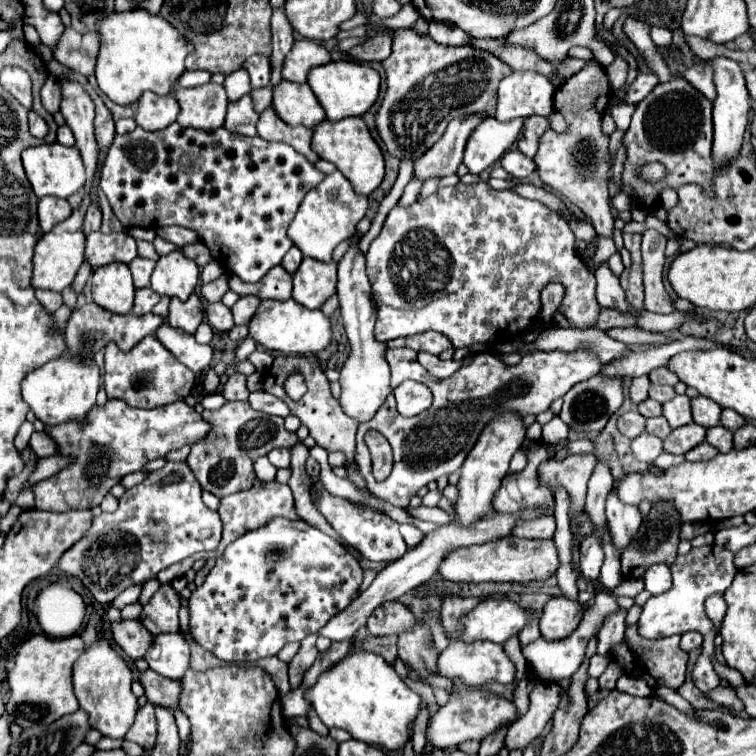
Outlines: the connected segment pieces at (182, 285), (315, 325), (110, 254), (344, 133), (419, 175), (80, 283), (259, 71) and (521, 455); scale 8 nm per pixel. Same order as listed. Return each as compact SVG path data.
M173 250L157 260L151 276L151 288L161 296L177 296L187 300L199 282L199 266L187 260L181 250Z
M263 300L253 320L249 322L249 336L267 350L275 350L287 356L309 356L323 352L333 342L333 326L329 316L325 316L321 310L307 310L295 300Z
M91 232L85 242L85 260L93 268L99 268L109 262L125 262L129 264L137 256L135 240L121 232L121 234L103 234Z
M343 118L339 122L321 122L313 128L313 140L311 140L313 150L319 154L319 158L333 162L343 176L353 184L357 194L369 196L383 180L385 176L385 160L383 152L377 146L377 142L371 138L369 128L365 126L363 118Z
M463 116L451 120L447 126L447 132L441 136L441 140L429 148L421 158L415 160L415 180L429 180L429 178L443 178L449 174L455 174L457 166L463 162L463 150L469 134L475 130L475 126L483 120L483 116Z
M82 263L76 277L74 278L71 287L78 295L86 284L86 281L91 273L91 267L87 263Z
M251 56L243 62L243 70L247 70L251 80L251 92L269 86L271 82L271 64L267 56Z
M517 450L510 461L509 470L511 473L522 471L527 464L527 454L523 450Z

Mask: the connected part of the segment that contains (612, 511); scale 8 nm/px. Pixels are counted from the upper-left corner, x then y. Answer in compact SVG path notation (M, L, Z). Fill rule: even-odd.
M609 492L607 496L607 524L609 524L609 536L611 544L621 552L627 548L627 544L635 538L635 532L639 532L643 518L639 514L637 506L621 504L615 492Z

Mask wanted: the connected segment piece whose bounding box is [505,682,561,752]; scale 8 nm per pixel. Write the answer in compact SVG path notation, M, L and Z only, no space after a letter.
M543 682L533 688L531 692L531 706L529 710L515 722L511 724L511 732L505 736L505 748L509 752L513 750L523 750L529 746L545 728L545 724L551 720L555 710L559 708L561 702L561 686Z

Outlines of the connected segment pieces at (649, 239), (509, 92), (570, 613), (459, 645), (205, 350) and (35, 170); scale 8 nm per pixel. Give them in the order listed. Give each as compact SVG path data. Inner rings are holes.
M647 230L642 234L644 309L659 314L667 314L673 310L663 284L665 244L667 238L657 230Z
M515 70L499 84L497 120L511 120L517 116L549 116L553 112L553 84L535 74Z
M551 598L539 618L539 630L545 640L563 640L571 634L585 612L585 606L567 598Z
M475 640L471 644L465 642L451 642L445 652L439 656L437 660L439 672L443 676L447 676L449 680L453 678L461 678L465 684L513 684L515 682L515 664L511 662L511 658L505 652L503 644L495 644L495 642L483 642L483 640Z
M167 322L159 326L157 330L157 340L171 350L171 354L189 370L201 372L211 364L213 350L209 344L199 344L193 334L179 332L177 328L173 330Z
M59 142L31 146L23 150L23 166L37 198L45 198L45 196L67 198L69 194L81 190L85 184L85 166L75 146L63 146Z

